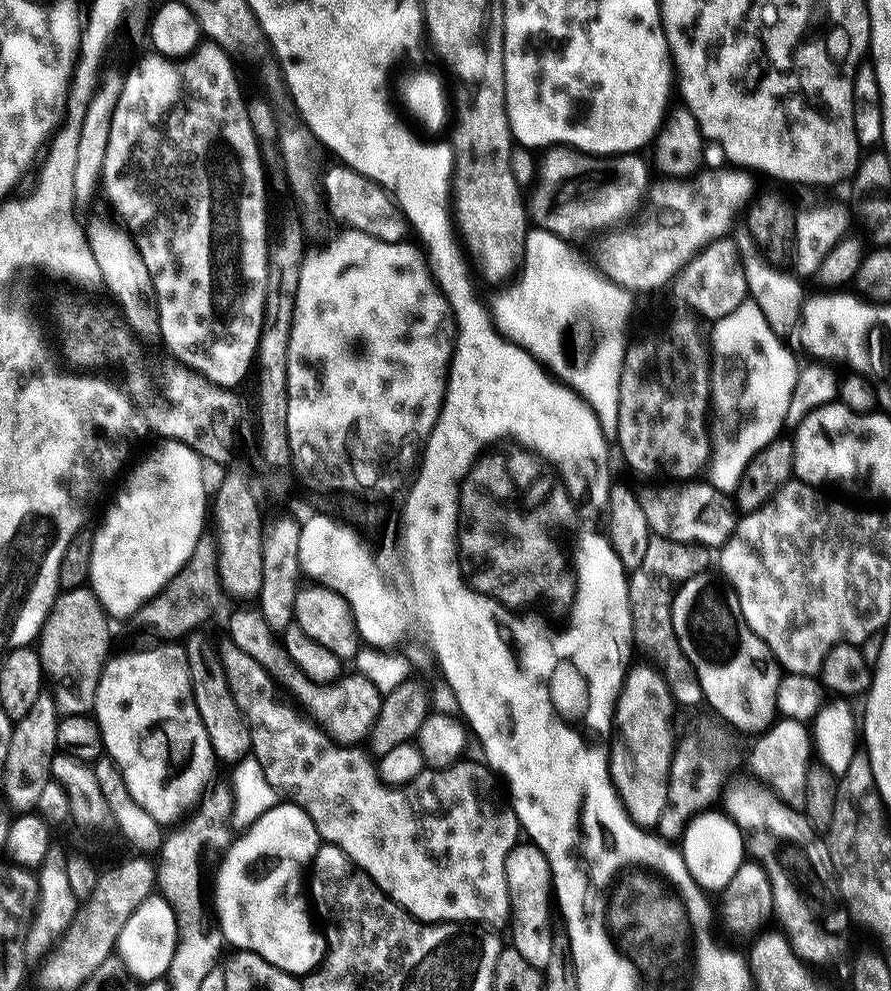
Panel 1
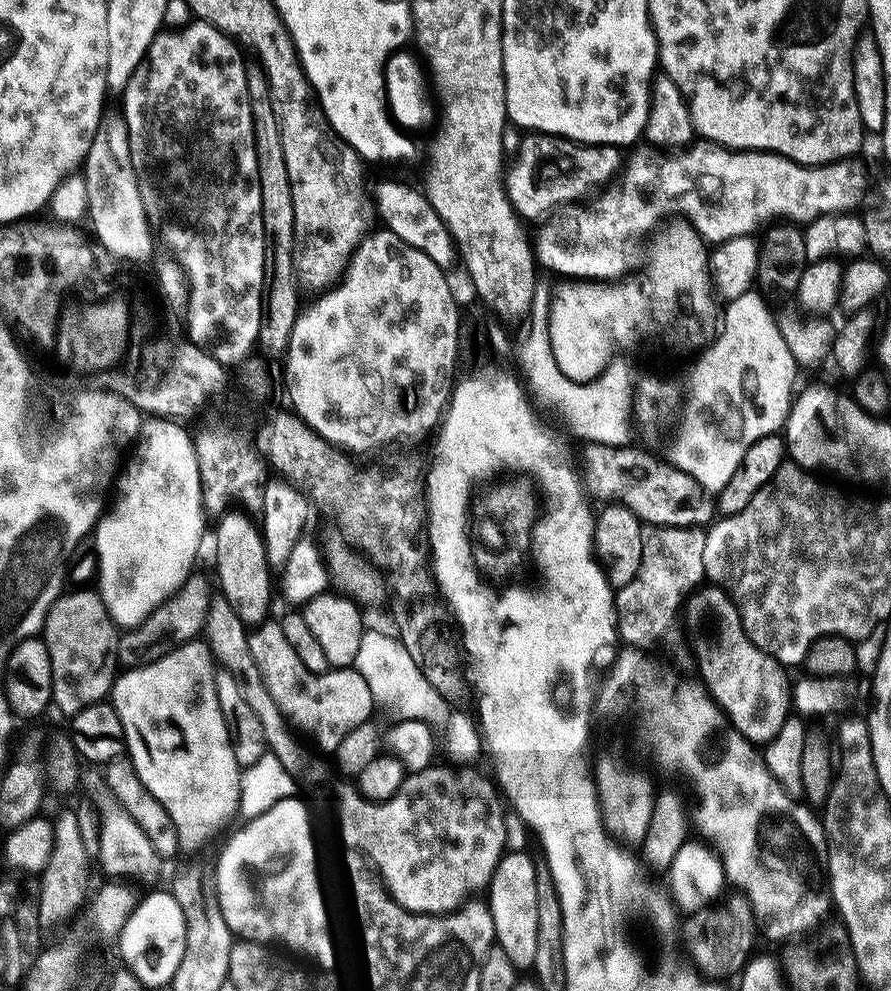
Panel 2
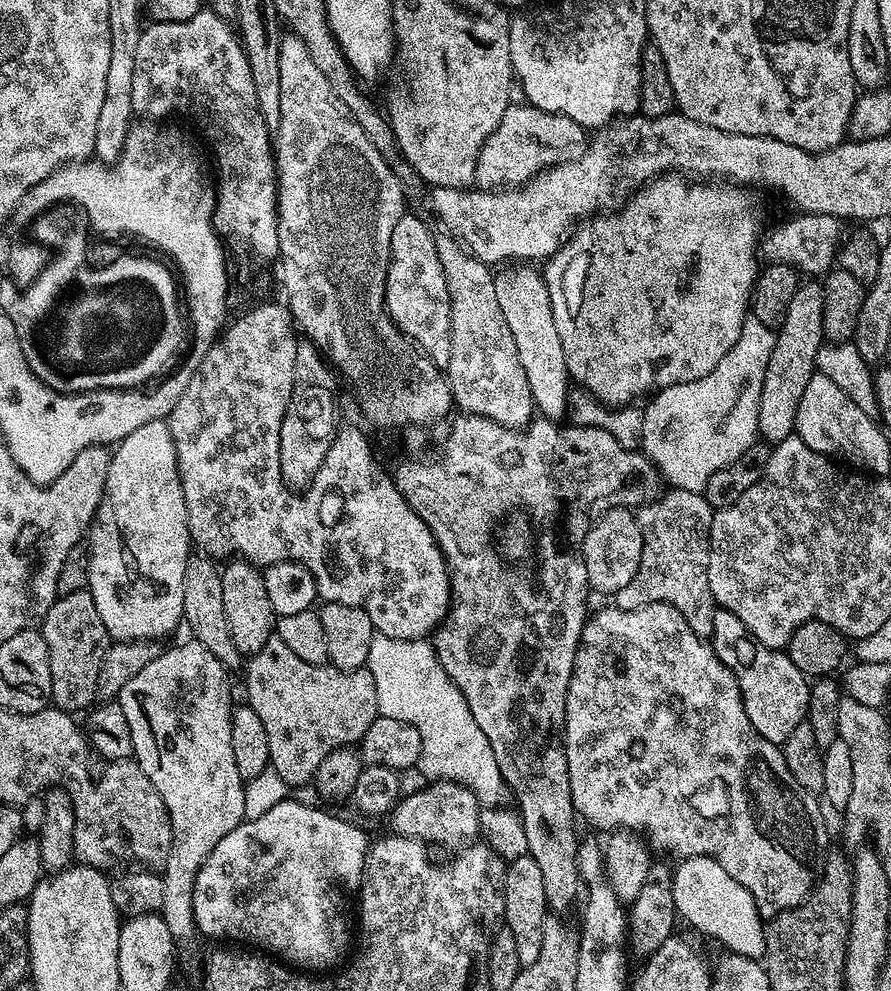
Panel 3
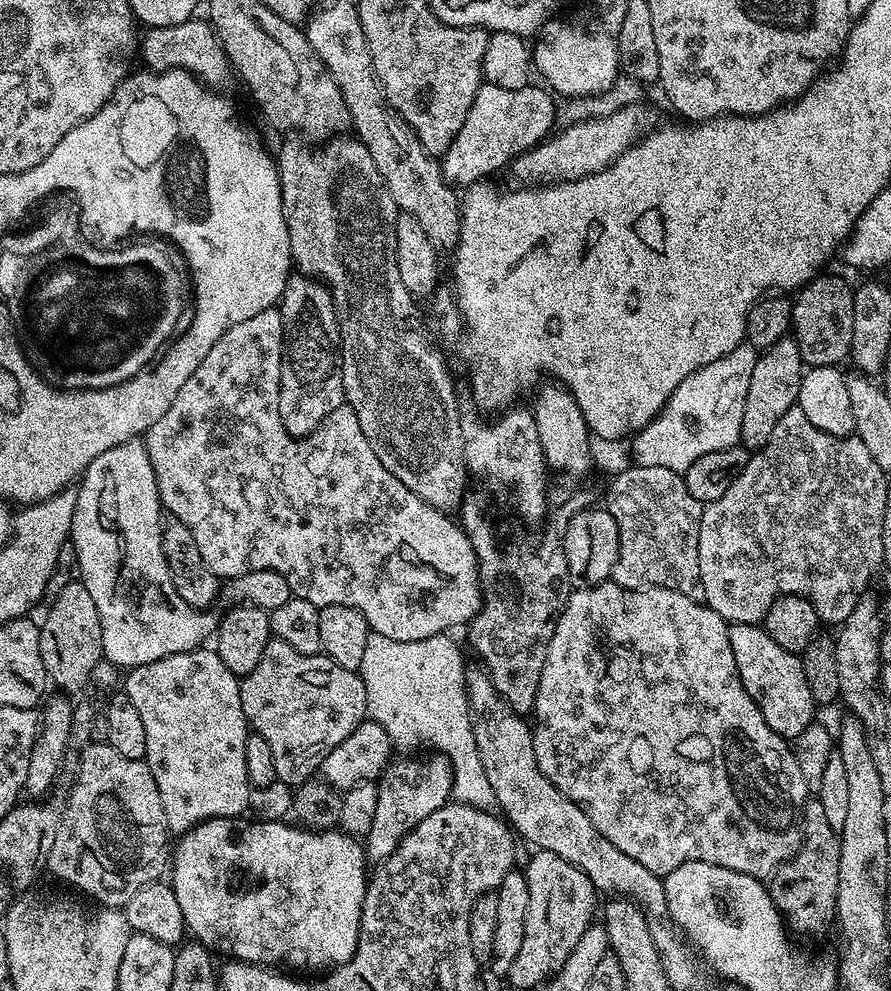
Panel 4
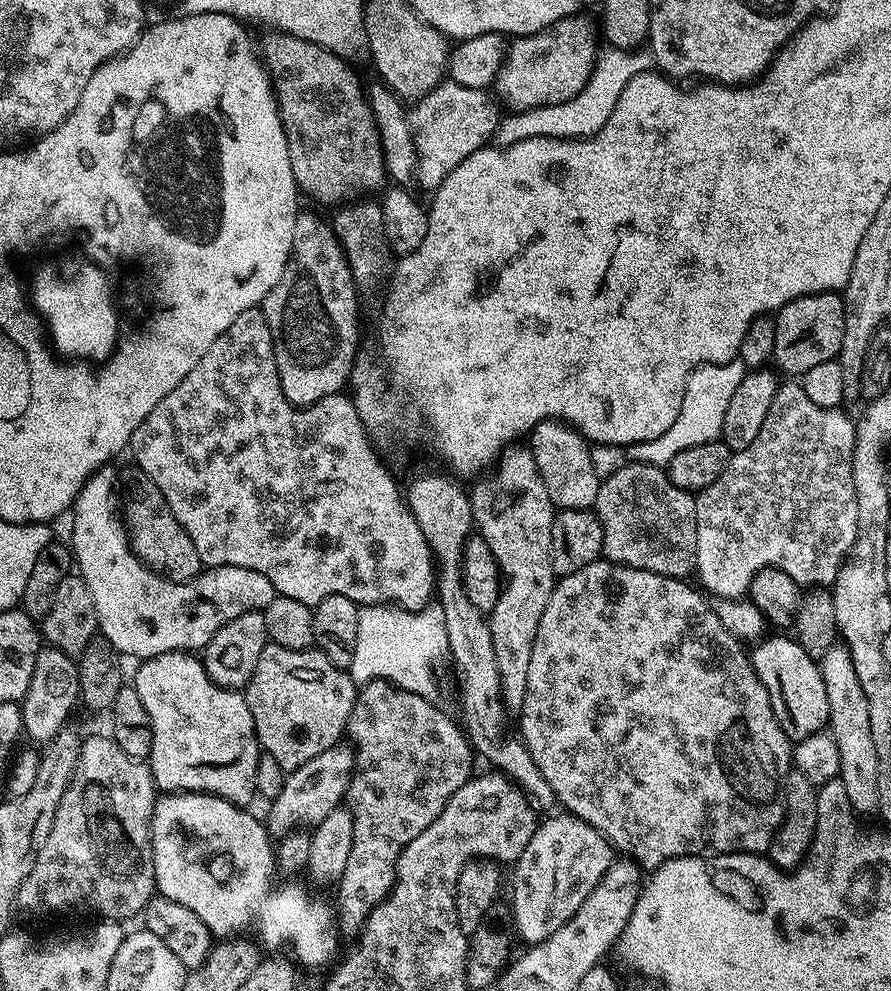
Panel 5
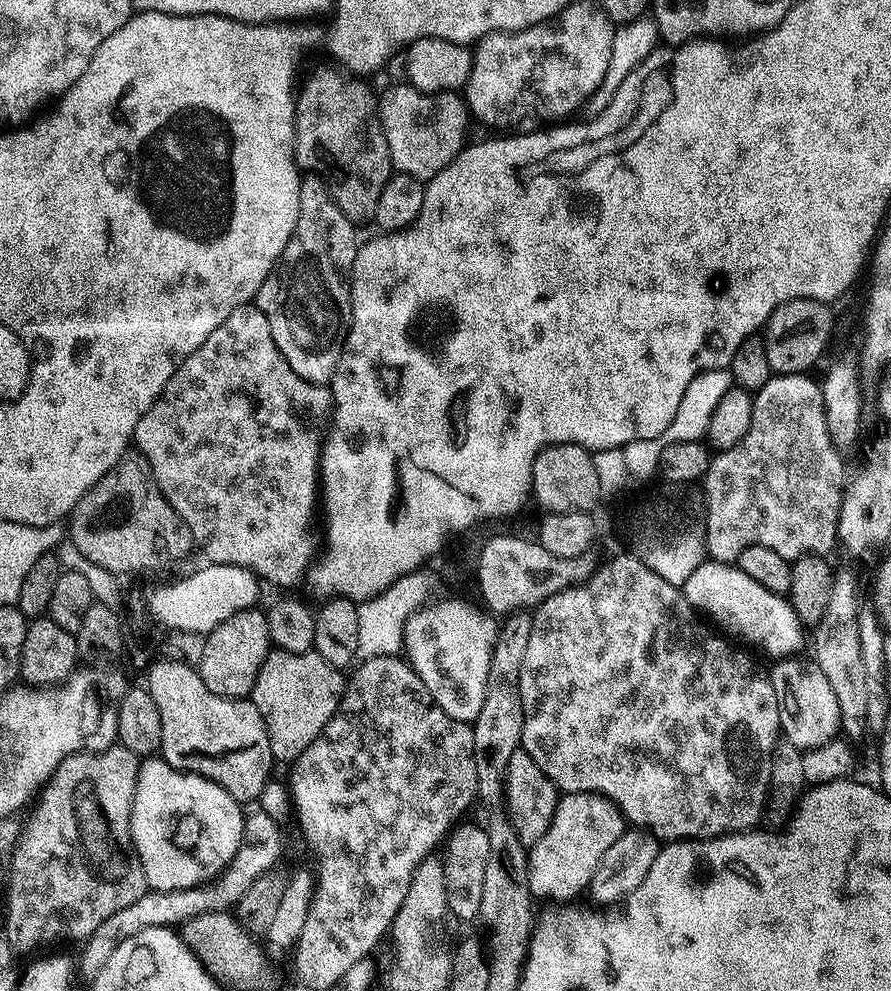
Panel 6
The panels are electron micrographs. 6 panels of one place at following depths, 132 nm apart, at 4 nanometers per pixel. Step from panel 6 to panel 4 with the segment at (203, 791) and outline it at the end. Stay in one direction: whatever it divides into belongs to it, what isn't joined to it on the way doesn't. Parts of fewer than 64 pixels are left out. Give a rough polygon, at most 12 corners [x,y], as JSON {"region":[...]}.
{"region":[[204,820],[170,883],[213,953],[296,974],[352,959],[366,848]]}

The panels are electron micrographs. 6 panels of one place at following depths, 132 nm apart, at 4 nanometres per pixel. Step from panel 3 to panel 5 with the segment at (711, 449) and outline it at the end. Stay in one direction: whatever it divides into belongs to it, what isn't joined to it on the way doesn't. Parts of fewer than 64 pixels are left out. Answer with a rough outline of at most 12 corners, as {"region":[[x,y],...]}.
{"region":[[700,364],[666,434],[627,445],[664,468],[682,450],[720,439],[745,366]]}

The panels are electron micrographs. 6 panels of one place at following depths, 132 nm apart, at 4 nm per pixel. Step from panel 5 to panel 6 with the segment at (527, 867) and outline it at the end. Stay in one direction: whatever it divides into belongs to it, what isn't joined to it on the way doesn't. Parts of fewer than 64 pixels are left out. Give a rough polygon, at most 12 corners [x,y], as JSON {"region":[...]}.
{"region":[[566,792],[531,845],[533,897],[570,902],[622,838],[596,792]]}

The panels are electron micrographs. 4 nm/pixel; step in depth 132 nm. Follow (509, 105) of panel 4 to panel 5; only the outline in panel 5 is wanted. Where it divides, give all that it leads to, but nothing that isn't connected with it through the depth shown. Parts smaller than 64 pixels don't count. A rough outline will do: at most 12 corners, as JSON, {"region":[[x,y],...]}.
{"region":[[442,82],[407,109],[415,179],[435,190],[493,139],[485,89]]}

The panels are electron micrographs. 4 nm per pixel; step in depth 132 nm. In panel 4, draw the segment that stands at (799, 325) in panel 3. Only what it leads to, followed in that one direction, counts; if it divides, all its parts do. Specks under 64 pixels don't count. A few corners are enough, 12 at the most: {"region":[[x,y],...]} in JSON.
{"region":[[795,339],[757,355],[740,444],[759,450],[797,407],[806,365]]}

